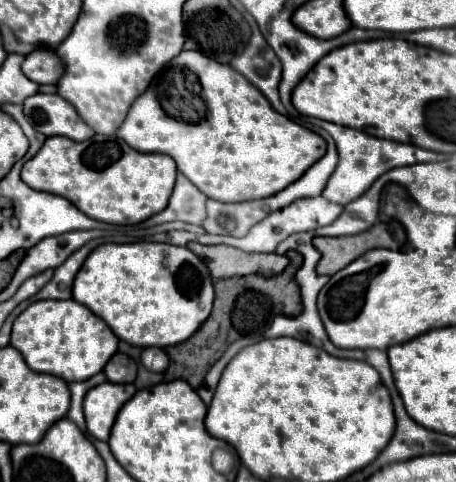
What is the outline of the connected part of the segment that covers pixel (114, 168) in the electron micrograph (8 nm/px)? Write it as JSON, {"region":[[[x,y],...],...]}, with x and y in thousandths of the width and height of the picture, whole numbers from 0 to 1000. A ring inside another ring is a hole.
{"region":[[[116,282],[103,286],[94,307],[55,336],[46,353],[46,373],[68,386],[72,394],[107,398],[147,411],[160,419],[182,444],[191,444],[204,456],[235,461],[235,465],[305,465],[322,456],[327,448],[353,440],[366,427],[366,415],[384,386],[384,361],[388,344],[384,332],[366,320],[309,320],[279,303],[270,290],[257,290],[248,282],[239,286],[195,286],[186,295],[160,295],[143,282]]]}

